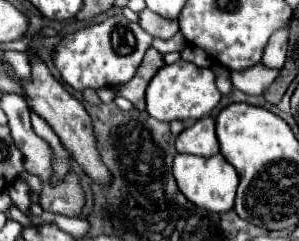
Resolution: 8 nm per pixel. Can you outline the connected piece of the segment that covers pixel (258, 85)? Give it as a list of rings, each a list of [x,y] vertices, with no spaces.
[[[255,64],[253,68],[247,68],[241,72],[231,72],[231,82],[237,90],[241,90],[249,96],[259,96],[271,86],[271,82],[277,76],[279,76],[279,70],[269,68],[265,64]]]

